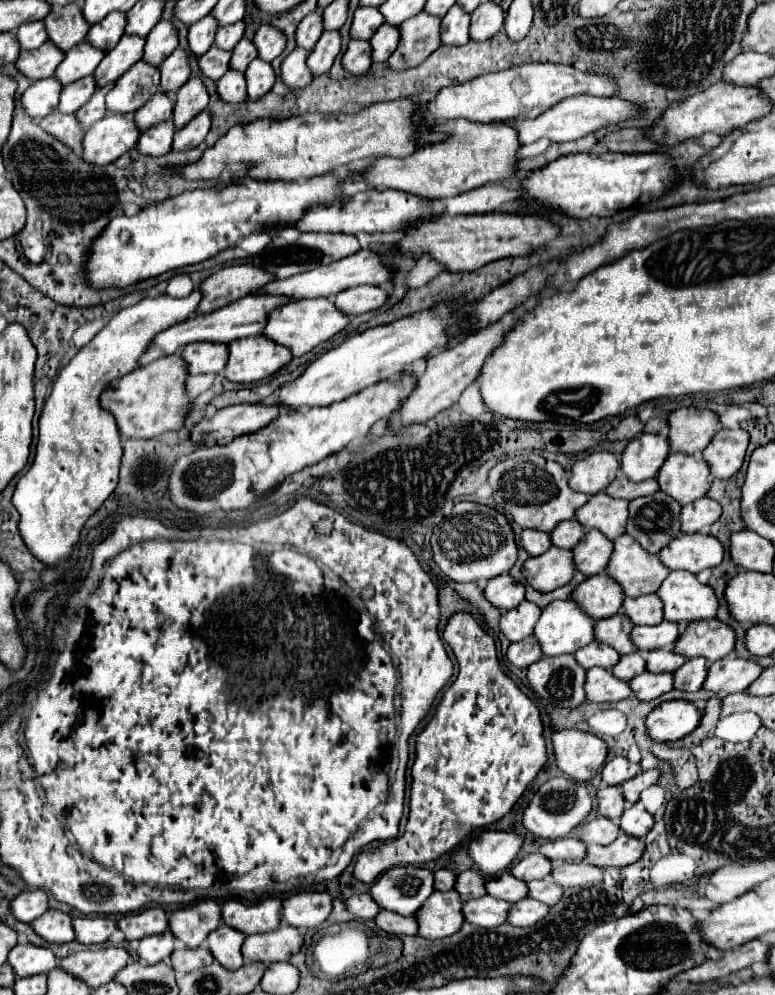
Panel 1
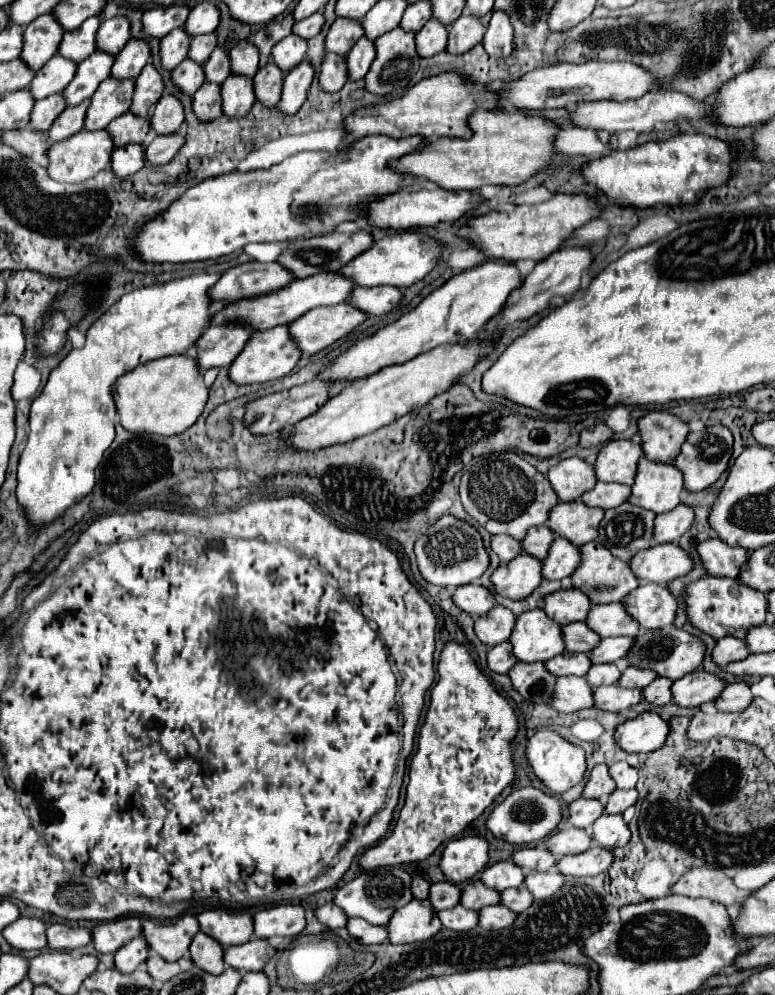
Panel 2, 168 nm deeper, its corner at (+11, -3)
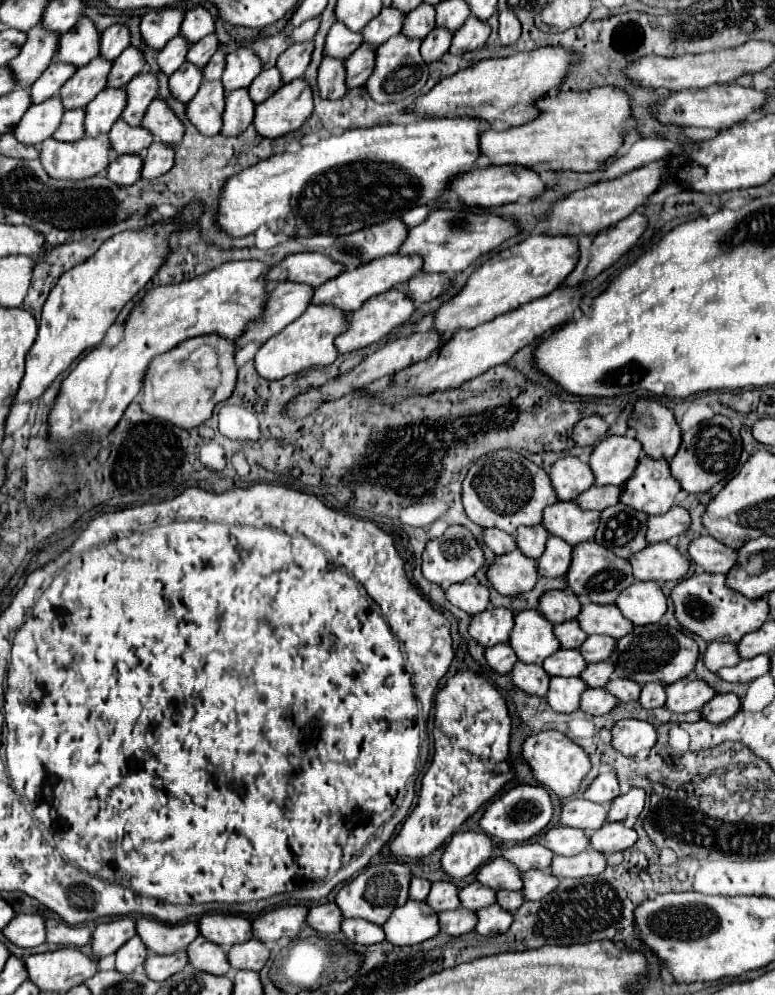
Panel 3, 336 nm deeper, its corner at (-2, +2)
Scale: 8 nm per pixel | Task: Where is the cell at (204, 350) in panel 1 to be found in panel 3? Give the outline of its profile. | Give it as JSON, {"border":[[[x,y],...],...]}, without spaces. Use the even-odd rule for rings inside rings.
{"border":[[[283,281],[275,291],[269,293],[265,305],[265,317],[261,317],[257,323],[251,323],[247,327],[245,335],[237,339],[237,347],[243,347],[247,341],[265,343],[269,337],[281,333],[283,327],[287,327],[311,305],[313,291],[315,287],[307,283]]]}

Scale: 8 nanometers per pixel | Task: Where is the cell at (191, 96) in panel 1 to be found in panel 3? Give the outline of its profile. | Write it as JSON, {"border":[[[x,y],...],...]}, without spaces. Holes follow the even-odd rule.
{"border":[[[155,99],[147,107],[147,113],[145,113],[145,119],[141,121],[141,127],[145,127],[161,143],[171,145],[171,147],[175,147],[183,139],[183,123],[169,109],[169,105],[161,99]]]}

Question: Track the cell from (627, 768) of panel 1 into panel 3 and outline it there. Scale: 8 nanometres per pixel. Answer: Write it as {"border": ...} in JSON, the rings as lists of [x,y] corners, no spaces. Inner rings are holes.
{"border":[[[605,769],[603,773],[599,773],[599,777],[583,793],[583,797],[593,803],[609,803],[617,795],[619,795],[619,783],[613,769]]]}

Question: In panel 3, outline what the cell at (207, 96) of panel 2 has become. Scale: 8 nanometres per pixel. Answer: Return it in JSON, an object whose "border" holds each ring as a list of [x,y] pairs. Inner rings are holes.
{"border":[[[203,81],[197,95],[187,103],[187,119],[201,135],[221,131],[221,113],[225,109],[225,91],[221,81]]]}

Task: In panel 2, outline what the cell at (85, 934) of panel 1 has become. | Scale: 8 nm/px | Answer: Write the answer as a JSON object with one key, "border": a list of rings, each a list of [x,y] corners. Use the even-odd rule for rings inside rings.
{"border":[[[50,924],[46,936],[52,950],[74,950],[86,946],[92,940],[92,930],[68,924]]]}

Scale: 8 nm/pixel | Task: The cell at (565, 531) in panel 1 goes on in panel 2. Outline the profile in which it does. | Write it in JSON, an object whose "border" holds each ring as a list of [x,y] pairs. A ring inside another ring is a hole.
{"border":[[[536,526],[536,528],[528,530],[526,538],[522,540],[522,546],[524,546],[526,554],[544,560],[544,556],[548,556],[548,548],[550,548],[552,540],[554,540],[554,532],[548,526]]]}

